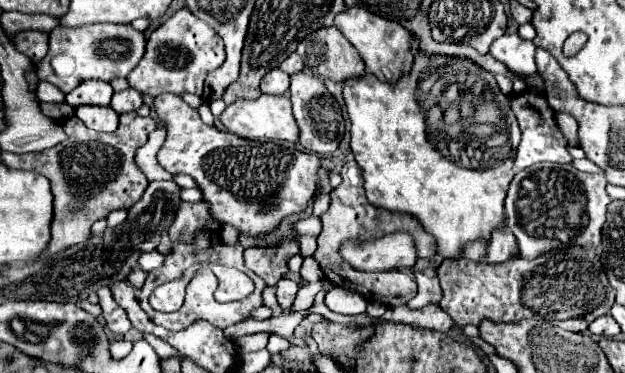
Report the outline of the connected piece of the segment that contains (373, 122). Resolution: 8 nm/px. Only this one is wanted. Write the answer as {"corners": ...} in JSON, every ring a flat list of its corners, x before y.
{"corners":[[412,39,412,51,416,53,416,63,412,73,402,77,396,85,382,83,372,73,348,79,344,83,344,103,350,117,350,133,352,133,352,153,356,163,362,167,364,191,366,199,380,209,392,213,406,213,420,221,420,225,432,233,436,239,440,257,460,257,468,243,478,239,490,239,494,229,504,227,504,199,508,185,514,177,514,159,512,157,490,157,484,165,486,169,460,169,460,165,452,165,452,161,444,161,444,156,433,145,428,145,427,126,422,107,416,102,416,85,420,85,420,77,430,71,430,67,452,67,452,69,468,69,468,61,452,59,452,57,422,57,418,51,418,41]]}

